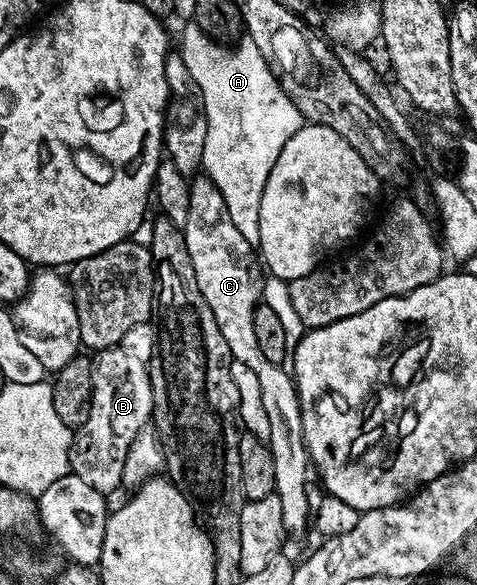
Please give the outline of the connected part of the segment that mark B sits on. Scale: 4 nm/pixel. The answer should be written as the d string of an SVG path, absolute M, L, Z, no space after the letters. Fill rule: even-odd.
M121 346L98 351L92 359L91 368L90 412L87 422L76 429L72 437L70 466L72 475L79 477L81 482L88 483L89 486L107 496L111 494L111 491L120 489L129 447L154 415L152 384L150 369L146 362L137 360L128 349Z

